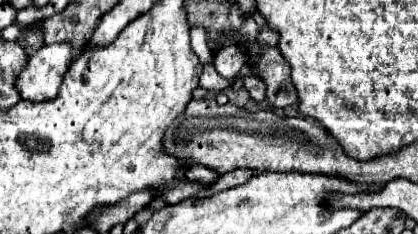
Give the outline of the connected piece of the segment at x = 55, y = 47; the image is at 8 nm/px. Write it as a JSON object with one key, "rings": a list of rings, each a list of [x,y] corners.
{"rings":[[[69,42],[47,44],[35,56],[31,56],[25,72],[21,72],[17,78],[17,90],[21,98],[41,102],[57,96],[73,56],[77,54]]]}

